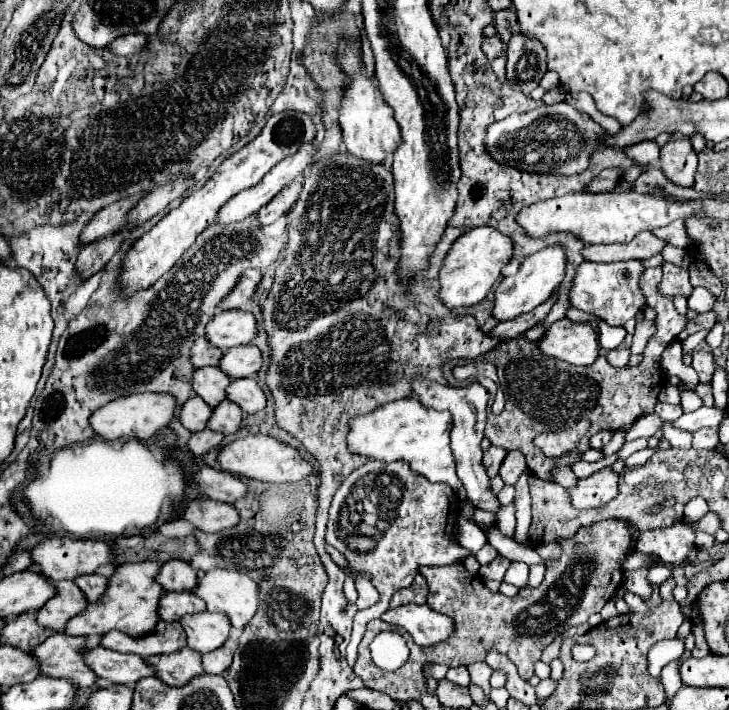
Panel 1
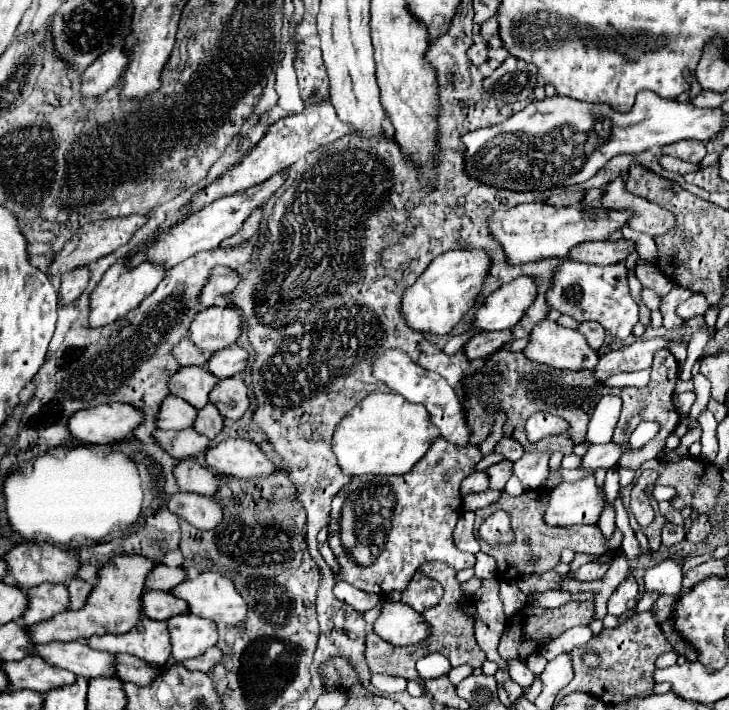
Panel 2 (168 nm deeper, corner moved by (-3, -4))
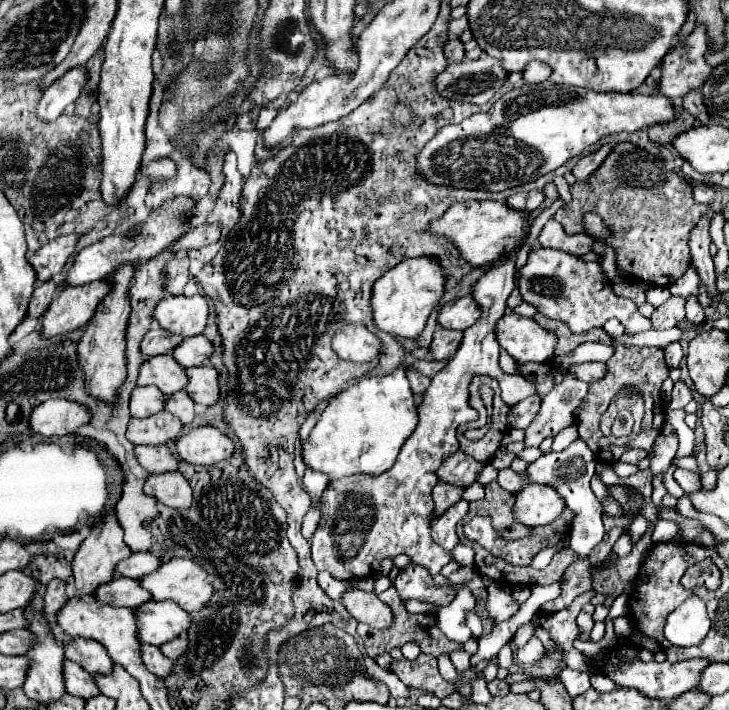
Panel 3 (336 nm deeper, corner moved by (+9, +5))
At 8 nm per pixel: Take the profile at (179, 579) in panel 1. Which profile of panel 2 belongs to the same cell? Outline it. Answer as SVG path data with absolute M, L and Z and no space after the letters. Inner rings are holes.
M156 565L152 573L146 577L146 589L158 589L158 591L172 591L180 581L186 579L186 571L182 567L168 567L168 565Z

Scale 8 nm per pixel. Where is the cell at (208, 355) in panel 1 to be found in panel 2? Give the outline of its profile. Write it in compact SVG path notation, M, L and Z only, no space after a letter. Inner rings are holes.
M184 337L176 347L174 347L174 357L182 367L190 367L190 365L200 365L206 367L208 365L208 357L210 353L204 353L202 349L196 349L196 345L192 345L192 341L188 341L188 337Z

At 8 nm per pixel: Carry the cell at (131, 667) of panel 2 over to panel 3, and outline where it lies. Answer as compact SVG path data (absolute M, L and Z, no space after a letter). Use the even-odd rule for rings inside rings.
M76 636L72 638L72 644L64 644L64 656L80 664L90 674L112 672L112 660L108 652L104 652L104 646L96 644L96 640L84 640Z

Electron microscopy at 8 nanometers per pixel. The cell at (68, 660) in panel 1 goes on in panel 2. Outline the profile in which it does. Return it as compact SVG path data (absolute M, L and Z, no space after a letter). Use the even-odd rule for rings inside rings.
M24 657L20 661L2 663L10 685L14 689L34 689L46 693L48 689L56 689L58 685L72 685L76 679L74 673L66 669L56 669L56 665L48 665L48 661L40 661L40 657Z

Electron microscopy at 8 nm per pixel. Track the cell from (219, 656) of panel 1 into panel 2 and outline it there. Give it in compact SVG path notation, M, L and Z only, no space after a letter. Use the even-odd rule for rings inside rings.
M212 647L212 649L208 649L202 657L188 659L188 661L184 661L182 665L184 665L186 669L192 669L192 671L208 673L208 671L212 671L216 665L220 665L220 661L224 661L224 653L220 653L218 647Z

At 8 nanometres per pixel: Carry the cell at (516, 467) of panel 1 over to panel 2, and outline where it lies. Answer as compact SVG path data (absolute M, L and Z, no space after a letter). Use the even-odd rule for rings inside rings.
M504 459L504 461L488 467L486 473L490 475L490 487L502 491L504 485L506 485L506 481L512 477L512 467L514 467L514 463L510 459Z

